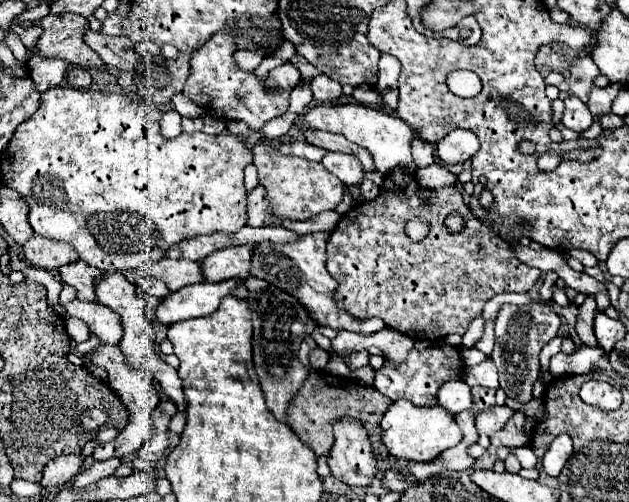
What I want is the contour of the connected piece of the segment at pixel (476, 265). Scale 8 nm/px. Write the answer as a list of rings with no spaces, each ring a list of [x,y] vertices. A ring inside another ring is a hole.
[[[395,170],[385,178],[381,194],[373,202],[355,204],[347,214],[341,216],[337,228],[327,240],[327,270],[339,282],[335,300],[355,318],[381,318],[389,328],[399,330],[415,340],[439,340],[447,334],[463,336],[471,320],[481,314],[483,304],[495,294],[503,292],[529,292],[539,280],[541,270],[529,268],[513,256],[509,242],[499,238],[489,226],[479,222],[463,200],[463,190],[459,186],[445,186],[435,190],[433,202],[425,204],[419,198],[421,186],[413,174],[403,174]],[[451,212],[459,212],[465,218],[465,230],[451,234],[445,228],[445,218]],[[413,216],[429,220],[431,232],[425,240],[413,242],[405,234],[405,222]]]

